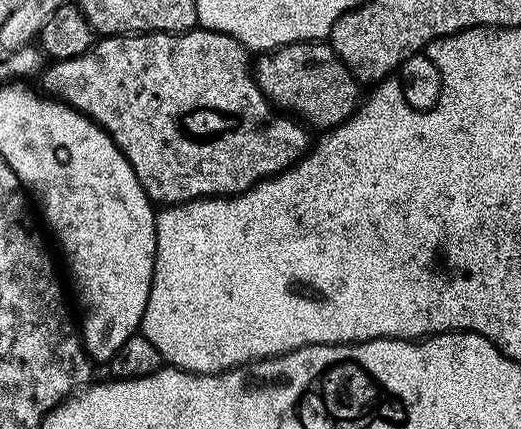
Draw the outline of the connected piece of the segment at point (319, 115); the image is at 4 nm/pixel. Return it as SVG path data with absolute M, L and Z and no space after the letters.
M329 42L289 43L283 47L277 47L275 51L259 54L253 60L252 74L266 100L279 112L289 113L311 128L319 127L319 132L325 133L331 127L340 126L345 119L349 119L358 110L359 80L355 79L353 73L344 65L344 61L334 52L334 48L330 46Z

